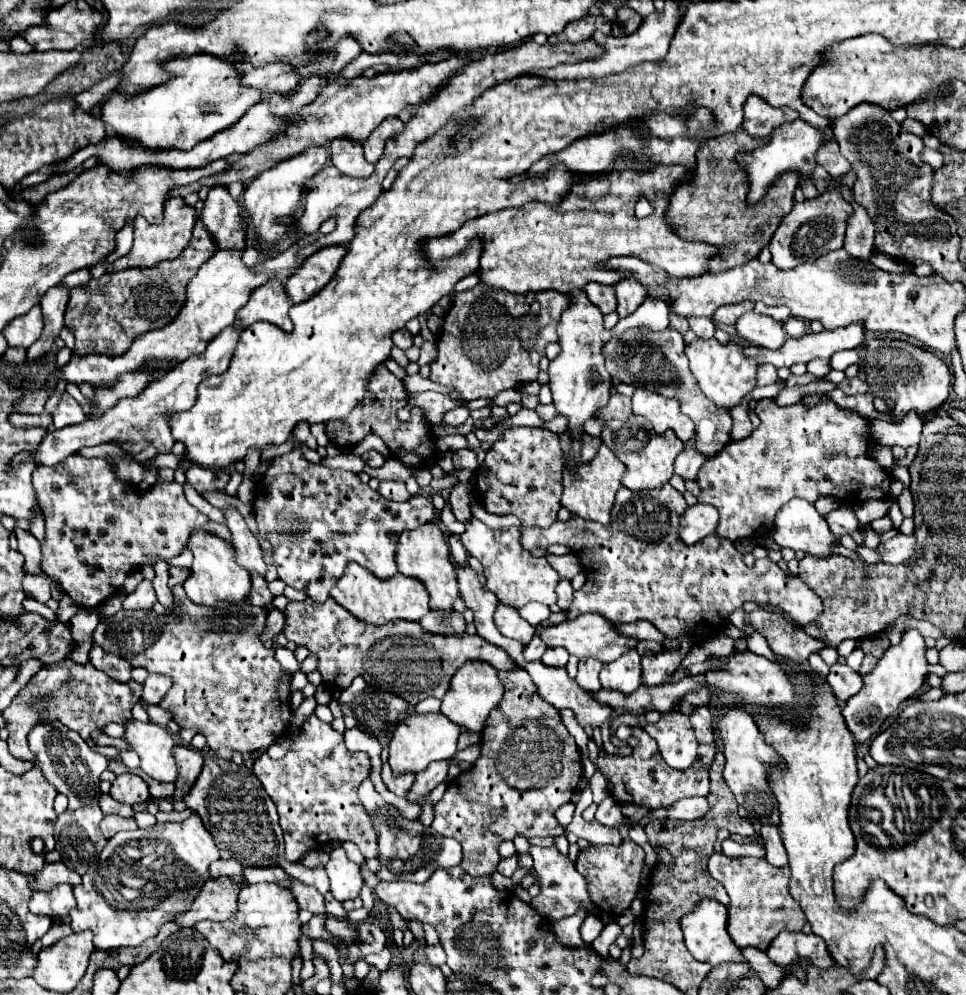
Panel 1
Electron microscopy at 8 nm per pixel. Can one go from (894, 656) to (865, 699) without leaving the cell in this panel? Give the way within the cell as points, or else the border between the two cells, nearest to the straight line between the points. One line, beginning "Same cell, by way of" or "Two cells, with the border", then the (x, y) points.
Same cell, by way of (890, 681)

